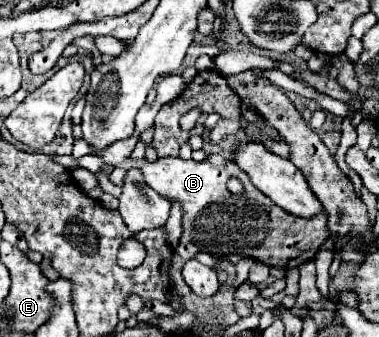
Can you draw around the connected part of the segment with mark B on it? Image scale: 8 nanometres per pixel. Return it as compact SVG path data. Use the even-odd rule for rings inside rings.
M209 155L205 161L183 161L179 157L163 157L155 163L141 160L124 160L118 165L130 170L137 167L143 173L145 183L167 199L177 199L183 205L183 237L173 253L171 261L171 285L175 293L189 295L191 289L181 277L183 265L193 259L199 251L213 255L219 261L237 263L239 259L255 259L269 267L293 269L311 261L325 239L331 235L327 229L327 211L319 211L315 217L305 219L287 213L285 209L271 203L249 177L233 163L221 155ZM229 177L237 177L245 185L245 195L235 195L227 189Z

